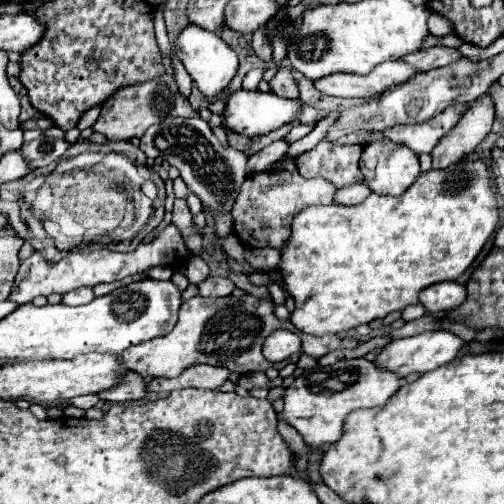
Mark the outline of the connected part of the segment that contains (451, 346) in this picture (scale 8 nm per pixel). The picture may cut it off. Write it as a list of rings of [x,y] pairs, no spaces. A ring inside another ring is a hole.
[[[436,330],[436,332],[422,332],[422,334],[416,334],[416,336],[400,338],[400,340],[394,340],[390,344],[386,344],[380,350],[380,354],[374,358],[374,366],[382,368],[382,370],[390,370],[398,378],[406,378],[412,372],[424,374],[424,372],[436,370],[436,368],[452,362],[460,348],[462,348],[462,340],[458,336],[454,336],[454,334],[440,332],[440,330]]]

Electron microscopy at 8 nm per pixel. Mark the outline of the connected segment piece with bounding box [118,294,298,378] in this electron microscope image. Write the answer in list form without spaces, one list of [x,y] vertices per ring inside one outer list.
[[[244,294],[242,298],[236,296],[226,296],[226,298],[200,298],[194,296],[188,302],[182,304],[180,308],[180,318],[178,324],[174,326],[174,330],[166,336],[158,336],[154,340],[148,340],[144,344],[132,346],[128,350],[124,350],[120,354],[120,364],[124,364],[126,370],[140,374],[142,378],[154,378],[154,376],[176,376],[182,374],[182,370],[186,370],[192,364],[210,364],[210,366],[224,366],[230,372],[238,372],[238,374],[246,374],[246,372],[264,372],[270,366],[282,368],[286,364],[296,364],[298,362],[298,354],[294,354],[294,360],[284,360],[280,364],[270,364],[264,356],[262,356],[262,344],[264,340],[274,332],[274,330],[292,330],[296,332],[296,328],[292,326],[290,320],[278,320],[274,314],[274,302],[272,296],[268,294],[266,298],[260,296],[250,296]]]

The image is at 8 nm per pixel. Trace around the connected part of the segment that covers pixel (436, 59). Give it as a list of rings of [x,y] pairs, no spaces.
[[[434,46],[428,50],[406,54],[406,58],[400,58],[400,60],[410,64],[416,72],[428,72],[434,68],[442,68],[454,60],[462,60],[462,56],[458,54],[456,48],[436,48]]]

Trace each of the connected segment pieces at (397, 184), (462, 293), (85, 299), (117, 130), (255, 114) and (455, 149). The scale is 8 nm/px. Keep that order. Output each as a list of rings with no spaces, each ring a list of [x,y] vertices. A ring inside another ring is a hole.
[[[374,140],[368,144],[362,152],[360,158],[360,170],[364,174],[364,184],[374,192],[374,194],[390,194],[390,196],[400,196],[404,194],[414,180],[420,174],[420,162],[418,156],[404,144],[394,144],[392,140]]]
[[[438,282],[420,292],[420,302],[428,312],[446,312],[458,308],[466,298],[466,288],[458,282]]]
[[[84,286],[84,288],[78,288],[78,290],[72,290],[68,294],[64,294],[64,304],[88,304],[94,300],[94,290],[90,286]]]
[[[162,74],[160,78],[154,78],[146,84],[126,86],[118,90],[110,102],[102,104],[100,118],[92,126],[94,132],[104,134],[108,140],[132,140],[142,138],[142,134],[148,130],[148,126],[162,122],[164,118],[171,117],[200,117],[199,112],[190,108],[190,102],[180,94],[176,80],[170,74]]]
[[[238,90],[226,102],[226,108],[222,112],[222,126],[230,128],[232,132],[246,136],[246,138],[262,136],[262,134],[268,134],[268,132],[292,122],[296,118],[296,114],[300,112],[300,104],[302,104],[300,100],[284,100],[272,92]]]
[[[482,96],[472,108],[464,114],[458,126],[446,134],[440,144],[432,150],[432,168],[444,170],[450,164],[458,162],[462,156],[470,154],[492,130],[494,122],[494,104],[490,96]]]

